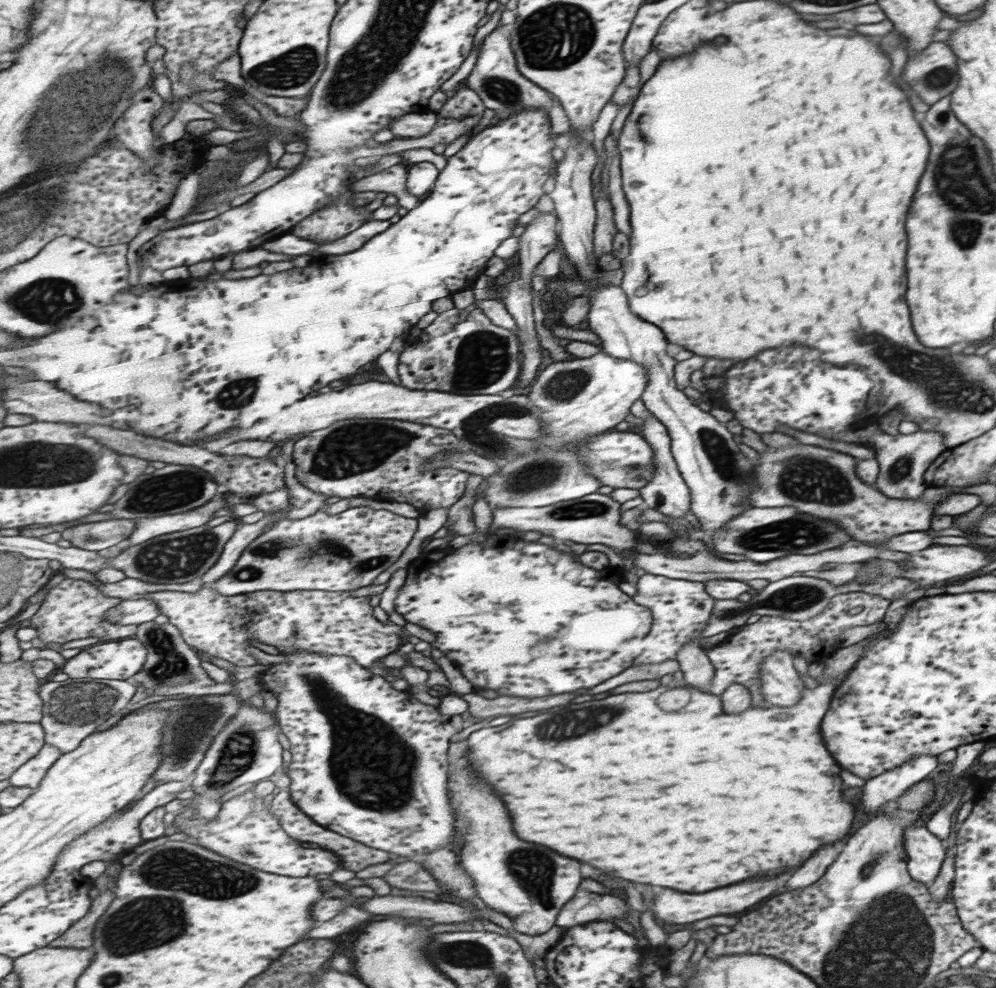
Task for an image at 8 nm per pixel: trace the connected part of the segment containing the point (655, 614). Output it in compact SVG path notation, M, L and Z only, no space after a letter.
M645 573L645 576L639 577L633 585L635 586L635 594L631 598L635 598L635 604L641 603L647 607L652 615L649 633L645 639L641 640L641 646L637 650L639 658L635 658L635 666L659 664L663 661L675 662L676 654L685 643L698 641L701 637L702 630L706 628L710 620L716 600L707 594L706 587L702 582L691 582L690 579L665 578Z

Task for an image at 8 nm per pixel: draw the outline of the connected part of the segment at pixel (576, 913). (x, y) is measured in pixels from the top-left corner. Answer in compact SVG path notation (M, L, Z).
M579 890L579 894L560 910L558 916L558 925L565 926L565 929L579 926L579 924L587 924L591 920L603 920L603 922L613 922L615 918L617 920L625 920L626 905L625 902L615 898L615 896L601 896L601 894L595 894L595 892L587 892L587 890Z

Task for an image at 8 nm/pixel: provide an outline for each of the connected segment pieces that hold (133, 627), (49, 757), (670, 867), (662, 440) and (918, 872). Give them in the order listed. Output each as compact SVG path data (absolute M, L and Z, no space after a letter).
M65 579L49 590L39 610L30 618L31 626L39 629L40 638L44 642L65 644L81 638L104 638L106 641L117 641L136 636L138 624L115 624L106 619L106 612L119 606L122 598L107 596L95 584L87 580Z
M46 742L38 755L35 755L13 773L10 778L11 784L36 789L45 778L48 770L61 758L63 753L57 746Z
M884 629L857 644L839 648L831 653L823 662L825 667L823 681L822 679L819 682L815 680L817 686L811 689L804 687L801 691L802 696L793 708L773 708L773 710L749 708L747 712L741 712L737 716L727 716L721 712L721 706L719 706L721 698L717 698L719 695L688 688L691 700L679 710L665 712L665 710L659 710L659 706L647 698L647 696L655 698L669 688L659 685L659 688L655 688L651 692L643 692L643 694L617 694L615 700L609 700L611 696L601 698L601 700L587 698L587 702L583 702L583 704L565 706L565 748L563 748L563 708L553 708L553 712L545 712L545 714L531 716L531 718L521 718L519 722L515 720L515 724L511 728L503 730L503 734L499 727L487 727L473 731L469 735L470 762L475 762L475 770L479 770L481 776L485 774L487 782L491 782L491 786L495 786L495 790L499 790L499 794L503 794L503 802L507 802L507 806L511 806L511 818L515 818L515 832L519 834L519 838L559 850L559 854L581 860L585 864L591 864L603 874L613 874L617 878L629 880L629 882L651 884L651 886L683 890L683 892L706 892L713 888L733 884L733 882L753 878L753 874L755 876L775 876L779 872L795 868L805 858L809 858L817 850L817 846L831 844L849 830L855 808L849 802L845 802L841 796L841 780L839 780L841 768L835 764L835 758L825 748L823 734L821 734L821 722L823 722L823 714L827 712L830 701L833 700L834 693L837 691L831 678L853 668L862 657L865 647L869 647L871 642L875 643L877 639L881 639L881 636L889 633L889 629Z
M652 414L647 419L642 420L642 428L639 432L654 451L654 465L655 470L652 474L651 480L641 488L638 489L639 497L643 500L643 507L653 508L658 513L666 517L673 517L673 519L682 518L685 513L689 511L689 502L691 497L677 470L675 461L670 453L670 438L668 437L665 426L661 424Z
M922 825L907 828L903 842L910 877L917 882L931 885L938 878L942 862L946 858L941 842Z

